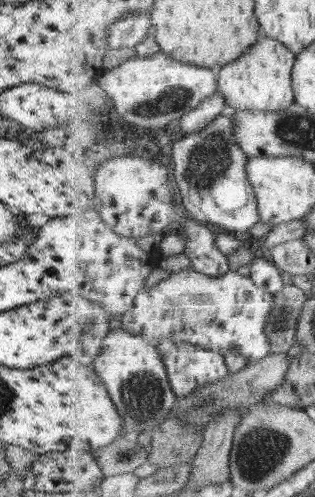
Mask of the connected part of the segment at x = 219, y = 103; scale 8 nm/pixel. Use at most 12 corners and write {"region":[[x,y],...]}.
{"region":[[218,91],[180,119],[183,138],[206,129],[227,105]]}

